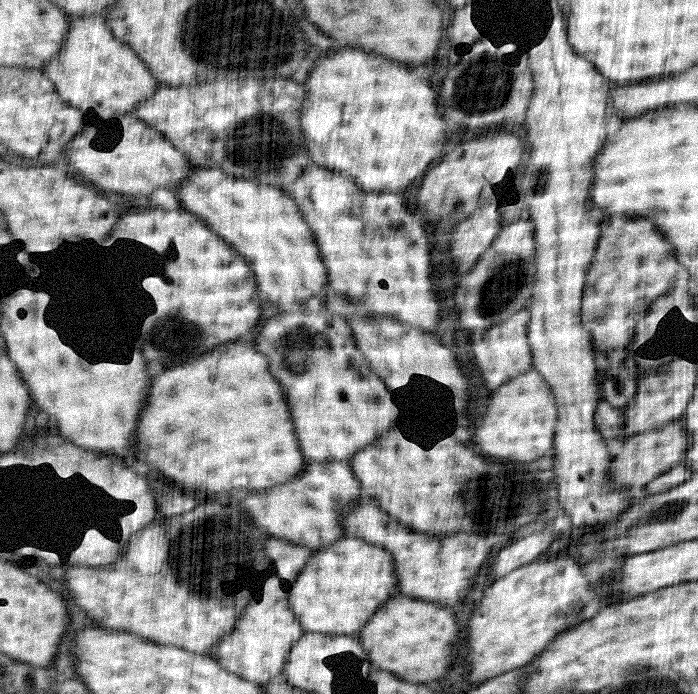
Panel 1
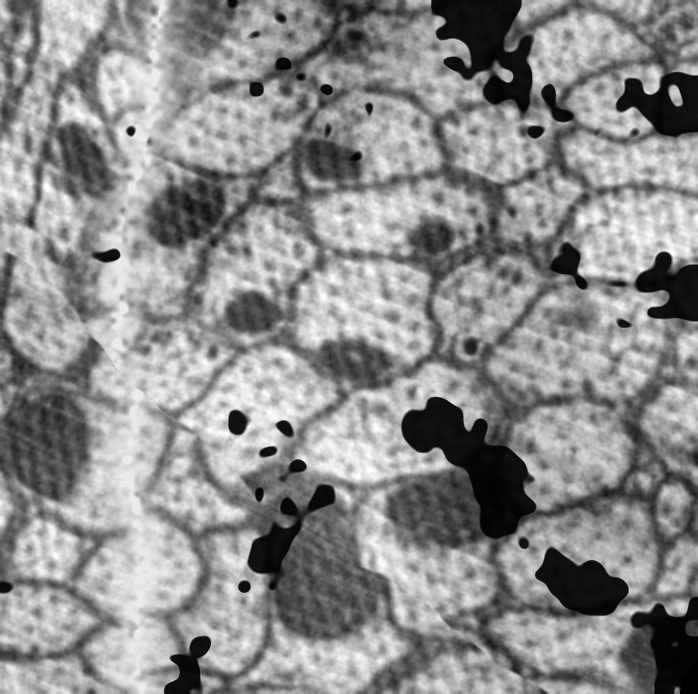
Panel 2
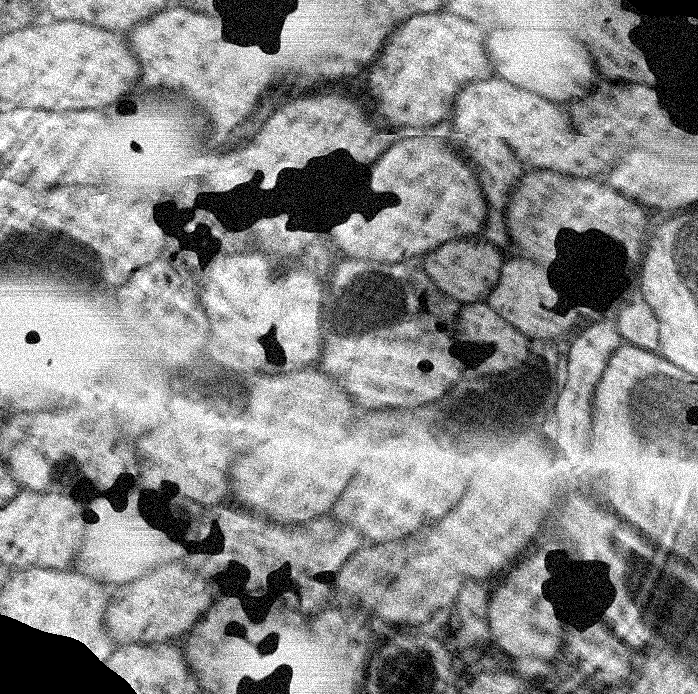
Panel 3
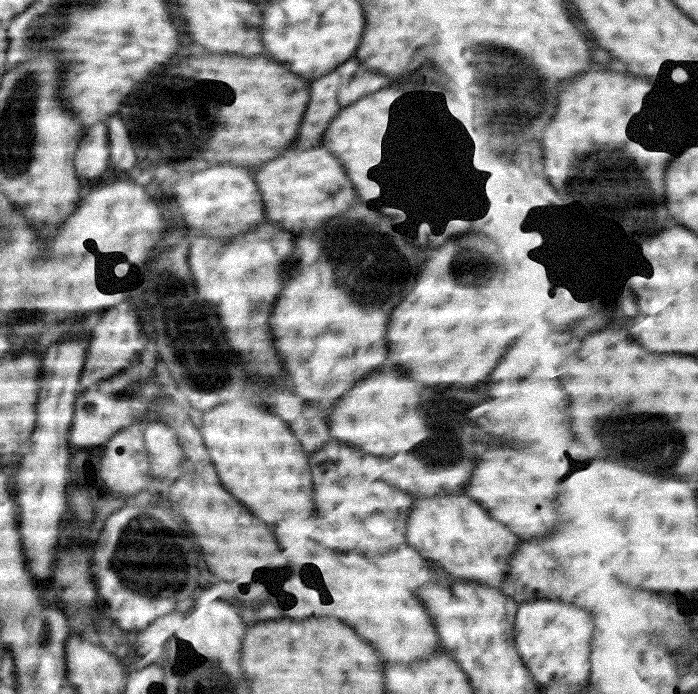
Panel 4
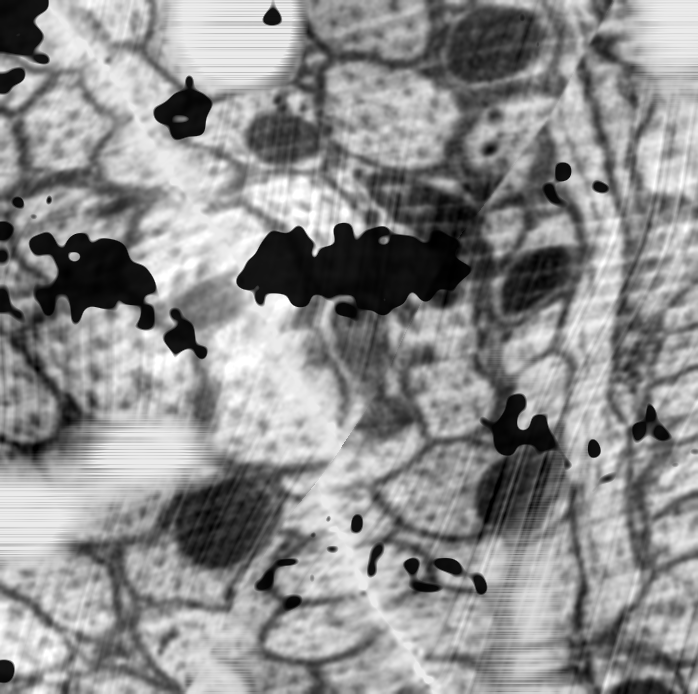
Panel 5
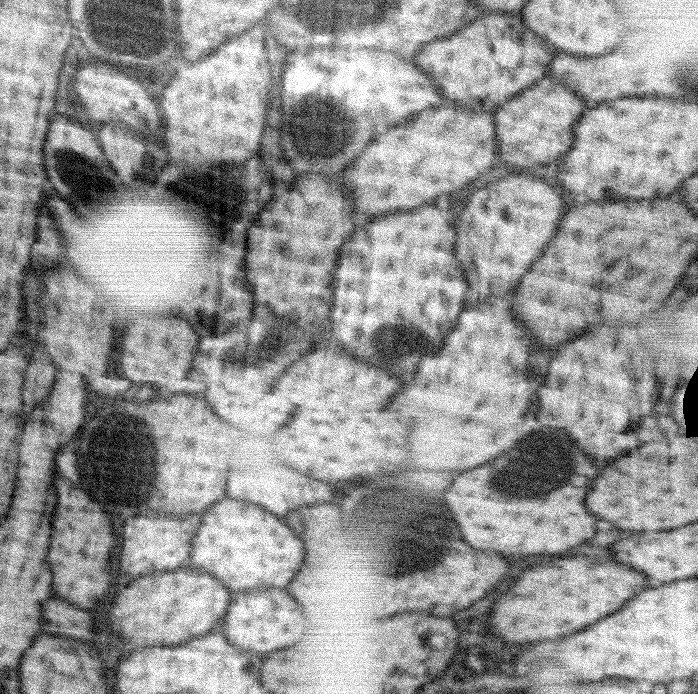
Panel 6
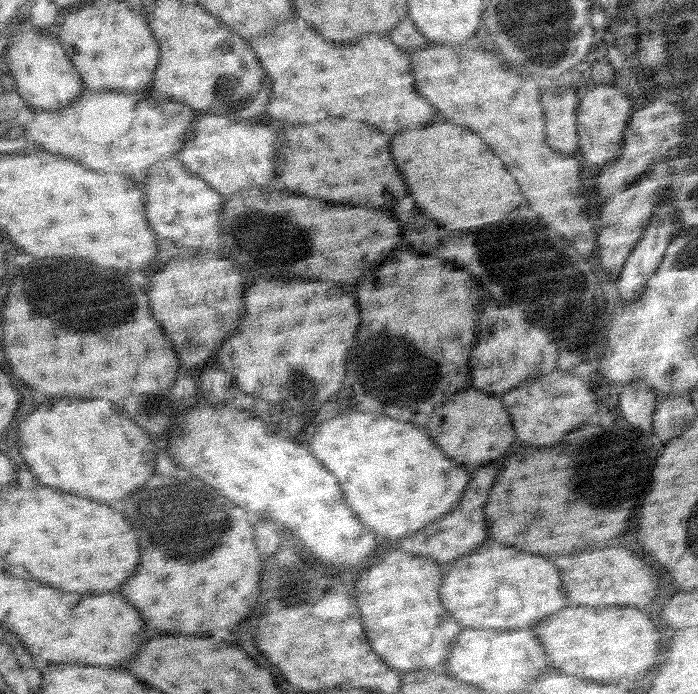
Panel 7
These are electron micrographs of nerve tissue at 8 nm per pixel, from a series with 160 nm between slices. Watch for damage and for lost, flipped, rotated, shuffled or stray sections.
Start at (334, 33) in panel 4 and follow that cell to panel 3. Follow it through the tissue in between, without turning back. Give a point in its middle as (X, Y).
(503, 124)

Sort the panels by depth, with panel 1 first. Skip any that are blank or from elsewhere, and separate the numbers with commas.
1, 5, 6, 2, 4, 7, 3

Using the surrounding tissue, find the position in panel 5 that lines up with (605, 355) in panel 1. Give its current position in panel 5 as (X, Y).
(619, 337)

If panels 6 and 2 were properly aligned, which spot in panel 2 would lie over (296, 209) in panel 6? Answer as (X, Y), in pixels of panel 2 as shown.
(305, 215)

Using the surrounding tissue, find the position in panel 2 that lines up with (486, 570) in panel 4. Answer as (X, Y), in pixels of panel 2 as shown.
(501, 130)

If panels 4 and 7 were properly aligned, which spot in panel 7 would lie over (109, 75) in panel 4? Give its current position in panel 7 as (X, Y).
(662, 480)

